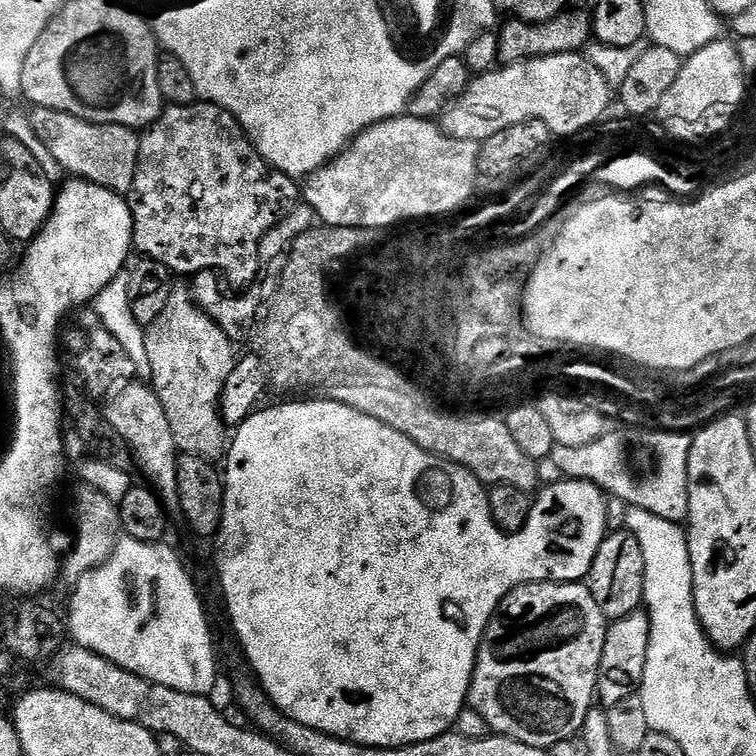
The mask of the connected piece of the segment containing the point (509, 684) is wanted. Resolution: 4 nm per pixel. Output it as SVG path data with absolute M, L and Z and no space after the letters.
M587 583L523 584L510 590L496 607L480 641L468 704L486 718L495 735L509 736L535 748L550 750L554 742L580 735L586 714L597 699L596 677L609 623L602 610L598 610L598 602L594 602L594 594L590 594Z

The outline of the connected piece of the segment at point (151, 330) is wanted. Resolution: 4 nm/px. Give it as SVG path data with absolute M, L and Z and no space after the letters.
M180 286L173 287L170 294L170 302L166 302L165 308L162 309L162 314L158 314L158 318L154 318L154 322L150 322L144 329L144 341L146 342L146 358L148 359L148 366L146 369L147 375L150 374L150 383L152 389L158 394L158 398L162 402L162 406L166 410L166 416L170 418L170 428L174 430L174 442L180 447L181 453L186 456L197 456L203 460L210 460L213 462L219 461L226 452L226 436L224 440L224 432L226 433L226 425L220 415L220 399L222 398L222 386L226 386L226 378L230 378L230 370L234 370L238 359L238 352L235 352L234 341L228 337L217 325L196 304L193 293L188 288L180 288Z

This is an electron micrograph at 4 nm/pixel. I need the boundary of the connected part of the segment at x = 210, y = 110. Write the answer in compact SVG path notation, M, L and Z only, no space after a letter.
M197 102L195 104L173 104L165 107L164 113L158 117L149 128L143 129L138 146L138 170L134 170L134 186L126 193L128 209L132 215L132 246L141 257L162 262L177 277L189 276L195 278L202 271L211 274L225 272L228 280L236 288L244 288L256 280L256 275L262 272L259 262L259 244L266 233L273 228L286 214L296 209L302 200L302 188L293 177L284 172L278 172L260 157L260 152L248 141L248 135L244 128L234 119L225 108L219 108L216 104Z

